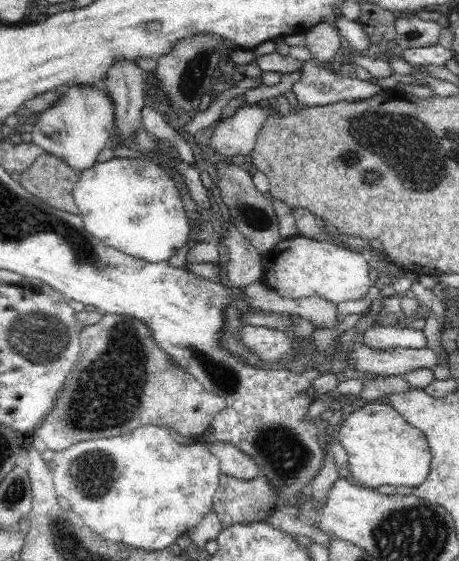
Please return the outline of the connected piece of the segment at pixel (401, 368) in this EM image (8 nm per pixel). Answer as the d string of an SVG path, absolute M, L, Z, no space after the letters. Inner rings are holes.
M363 343L354 345L349 361L356 371L377 373L378 376L400 377L417 369L429 369L434 372L442 364L437 354L425 347L419 349L390 348L381 351L372 349Z

